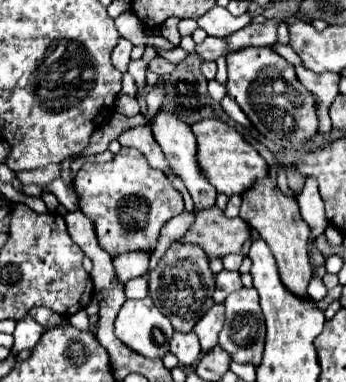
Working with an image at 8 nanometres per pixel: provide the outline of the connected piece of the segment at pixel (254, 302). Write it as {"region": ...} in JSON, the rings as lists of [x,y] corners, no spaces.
{"region":[[[243,287],[237,293],[231,293],[225,299],[225,325],[223,331],[219,333],[219,345],[231,355],[233,361],[237,363],[251,363],[251,365],[259,365],[261,357],[263,357],[263,345],[265,345],[265,319],[259,307],[259,295],[257,291],[251,287]]]}

